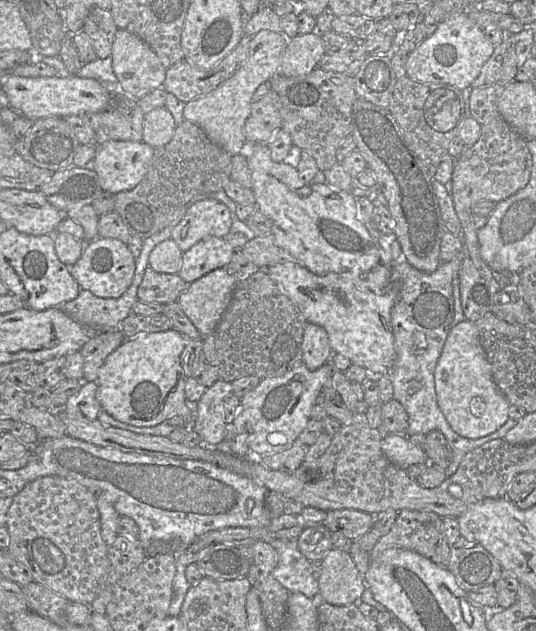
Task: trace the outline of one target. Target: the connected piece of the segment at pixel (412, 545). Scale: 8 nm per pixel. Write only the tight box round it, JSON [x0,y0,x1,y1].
[348,509,451,576]

